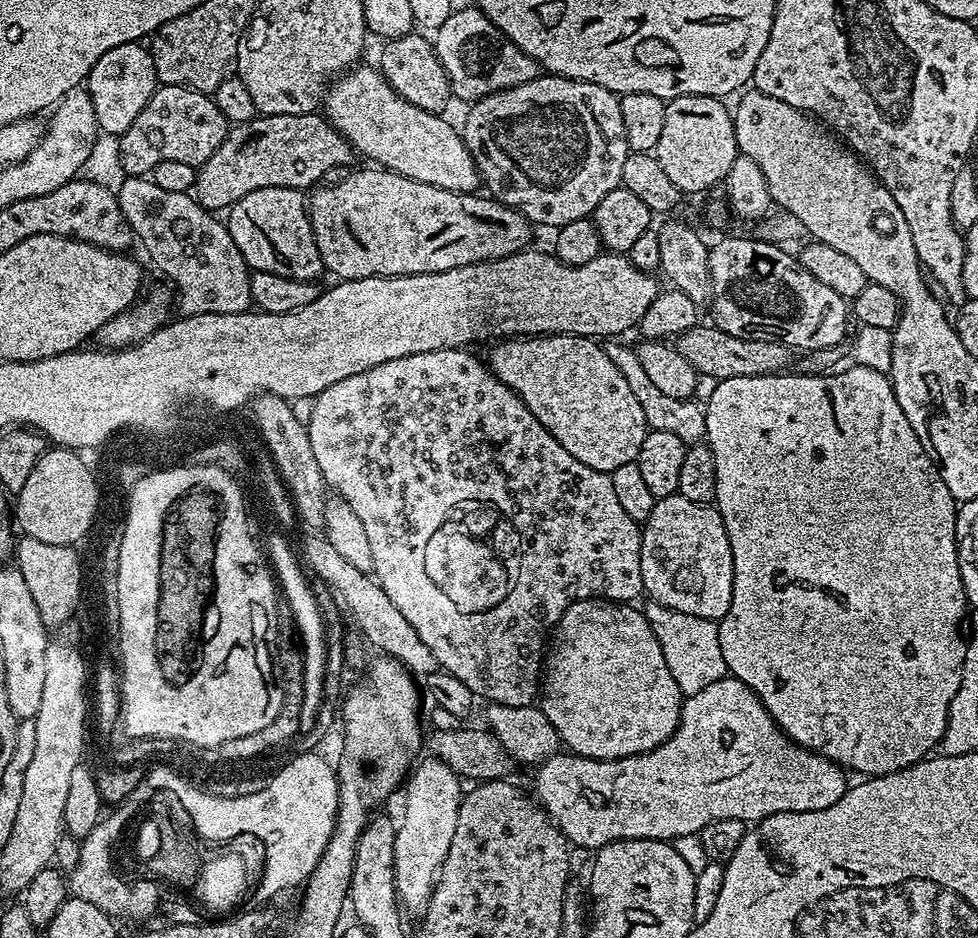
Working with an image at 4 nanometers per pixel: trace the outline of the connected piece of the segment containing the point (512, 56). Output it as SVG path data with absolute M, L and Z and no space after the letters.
M475 6L457 7L446 22L434 32L434 47L438 62L449 78L452 95L457 101L475 102L492 92L501 92L542 75L540 63L527 56L515 42L485 12Z

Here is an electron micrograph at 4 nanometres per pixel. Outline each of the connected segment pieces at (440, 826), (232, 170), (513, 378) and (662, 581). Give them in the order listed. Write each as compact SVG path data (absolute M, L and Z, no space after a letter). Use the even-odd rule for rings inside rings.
M427 758L411 769L406 780L404 792L404 821L396 824L394 838L394 878L399 903L404 903L408 912L423 913L432 897L432 889L436 887L436 878L444 864L446 854L450 850L450 842L454 842L454 826L458 826L458 810L462 799L462 780L450 766L435 758Z
M316 112L257 115L245 124L229 127L222 146L199 167L194 190L206 211L220 214L246 198L246 194L266 186L311 189L323 181L326 170L333 166L349 166L352 159L352 145L323 115Z
M538 336L535 338L508 338L497 343L496 348L489 356L486 363L492 369L492 373L498 377L503 384L510 386L518 398L586 466L590 466L599 472L611 474L618 470L618 466L626 466L635 461L638 450L642 450L642 442L649 432L646 414L642 414L642 402L634 398L630 385L626 378L606 358L603 347L595 339L587 336Z
M678 494L657 500L654 510L650 510L650 518L642 524L640 569L644 592L652 595L649 597L655 603L678 610L682 614L694 614L698 618L717 622L724 617L726 610L730 610L730 598L734 594L732 551L726 526L715 507L690 502L690 498L682 498Z

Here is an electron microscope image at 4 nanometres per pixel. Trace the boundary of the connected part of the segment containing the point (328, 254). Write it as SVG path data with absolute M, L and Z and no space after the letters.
M379 166L364 167L368 168L349 171L346 182L317 187L307 201L318 254L325 269L329 273L332 271L337 281L454 270L458 266L513 256L529 247L528 239L534 232L533 225L521 212L515 212L499 200L487 195L442 190Z

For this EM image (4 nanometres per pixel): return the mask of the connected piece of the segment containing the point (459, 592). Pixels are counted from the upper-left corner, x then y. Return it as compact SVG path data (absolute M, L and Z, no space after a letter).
M446 526L444 534L442 530L430 532L422 550L422 572L432 584L438 584L440 592L454 602L454 608L486 614L498 610L510 596L510 592L504 594L504 572L494 558L482 546L458 534L452 526Z

